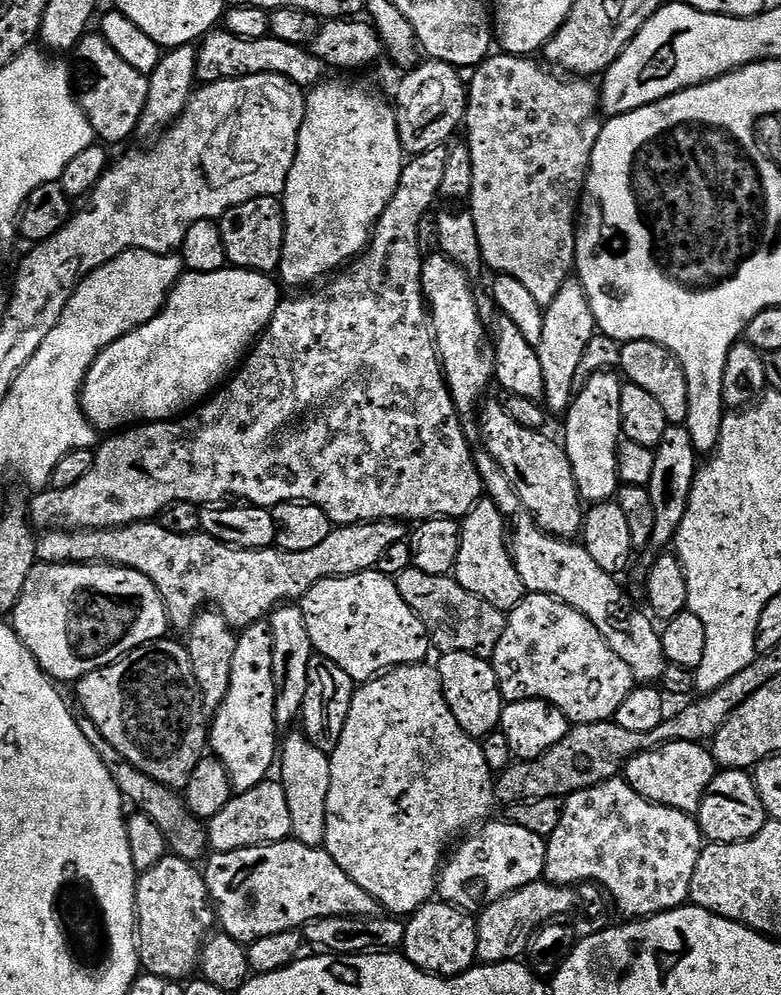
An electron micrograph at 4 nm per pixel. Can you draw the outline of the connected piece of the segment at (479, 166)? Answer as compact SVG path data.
M492 54L487 60L483 60L481 64L471 69L472 81L469 79L466 84L468 103L464 110L464 124L466 129L468 128L466 143L474 166L470 211L474 218L474 230L478 230L480 259L487 267L489 264L493 268L493 273L501 276L513 276L518 282L522 282L522 286L526 286L526 290L530 290L534 302L546 306L550 302L554 302L554 294L558 294L558 290L562 290L562 286L574 272L578 209L582 203L584 181L588 179L590 158L594 150L594 142L598 142L602 120L598 115L598 88L595 83L584 78L561 78L555 71L549 70L547 67L539 68L532 61L534 60L523 56Z

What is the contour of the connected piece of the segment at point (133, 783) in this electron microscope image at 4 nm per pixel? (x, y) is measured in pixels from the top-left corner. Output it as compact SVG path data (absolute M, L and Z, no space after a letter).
M79 717L77 724L82 732L82 736L86 738L86 742L90 743L90 746L94 748L94 752L102 758L102 764L110 772L114 784L124 796L125 801L135 811L146 814L147 817L152 818L155 824L158 825L158 830L162 831L163 836L168 842L169 851L173 855L192 863L201 861L208 848L207 829L203 821L200 821L188 811L183 799L173 789L154 782L148 775L142 774L136 767L132 767L129 763L124 762L121 755L118 754L118 750L102 737L101 731L98 730L94 722L90 722L88 717Z

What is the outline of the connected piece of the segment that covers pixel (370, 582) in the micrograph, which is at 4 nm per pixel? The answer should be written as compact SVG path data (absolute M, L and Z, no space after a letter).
M375 570L359 572L353 576L339 576L336 580L318 582L308 592L308 595L299 601L298 607L304 611L306 630L310 630L310 642L312 643L315 655L324 656L330 662L334 662L334 666L346 670L346 674L353 682L367 682L391 669L403 668L406 664L422 664L429 659L427 656L428 652L430 653L430 641L426 626L418 618L418 614L414 614L414 610L410 610L410 606L406 606L406 602L402 602L402 594L398 594L395 579L390 576L384 576L381 572Z

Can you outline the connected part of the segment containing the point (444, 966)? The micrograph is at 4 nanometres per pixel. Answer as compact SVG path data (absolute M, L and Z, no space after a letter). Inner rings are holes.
M429 902L407 917L402 955L414 967L434 976L461 976L477 963L476 920L453 904Z

